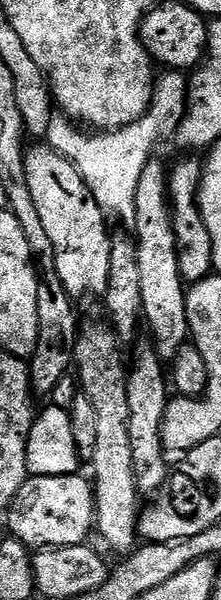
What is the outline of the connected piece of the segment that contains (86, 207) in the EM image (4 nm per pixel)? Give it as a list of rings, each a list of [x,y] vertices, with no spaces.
[[[39,142],[36,148],[28,147],[23,157],[23,169],[27,175],[29,194],[37,206],[41,226],[49,234],[49,242],[55,247],[57,278],[65,286],[72,301],[79,302],[82,296],[92,292],[95,298],[102,297],[109,282],[109,250],[112,233],[107,232],[108,217],[98,205],[74,162],[61,153]]]

